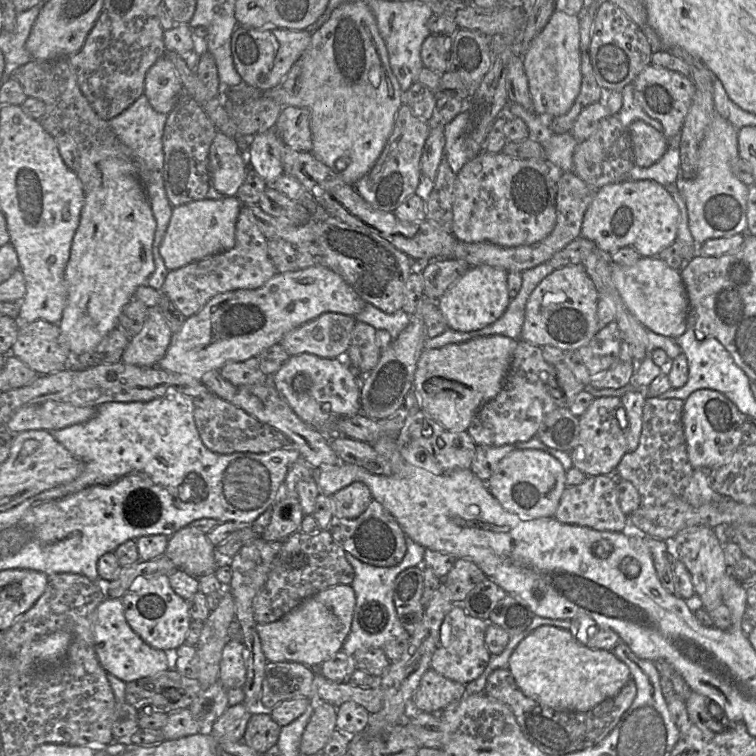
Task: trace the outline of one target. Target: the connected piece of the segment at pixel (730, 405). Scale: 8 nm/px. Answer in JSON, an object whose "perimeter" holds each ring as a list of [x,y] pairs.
{"perimeter":[[[699,389],[690,394],[684,402],[683,425],[688,459],[694,470],[711,470],[728,463],[737,448],[742,444],[742,425],[747,415],[741,413],[736,405],[724,394],[712,389]]]}

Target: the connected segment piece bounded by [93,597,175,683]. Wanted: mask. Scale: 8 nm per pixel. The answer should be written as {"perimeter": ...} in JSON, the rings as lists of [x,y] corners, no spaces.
{"perimeter":[[[106,597],[94,613],[94,650],[103,669],[125,683],[151,677],[168,669],[174,669],[169,652],[155,649],[133,631],[124,615],[122,600]]]}

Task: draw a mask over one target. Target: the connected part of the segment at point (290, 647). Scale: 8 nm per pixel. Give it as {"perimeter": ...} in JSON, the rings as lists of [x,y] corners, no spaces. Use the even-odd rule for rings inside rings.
{"perimeter":[[[338,584],[303,600],[281,619],[256,626],[263,653],[268,662],[297,662],[305,666],[320,666],[338,651],[347,638],[356,604],[351,585]]]}

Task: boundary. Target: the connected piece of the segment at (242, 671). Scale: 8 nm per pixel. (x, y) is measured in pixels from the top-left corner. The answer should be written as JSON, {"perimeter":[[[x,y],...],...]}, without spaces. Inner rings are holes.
{"perimeter":[[[230,640],[223,648],[219,681],[228,689],[243,688],[247,677],[248,651],[242,641]]]}

